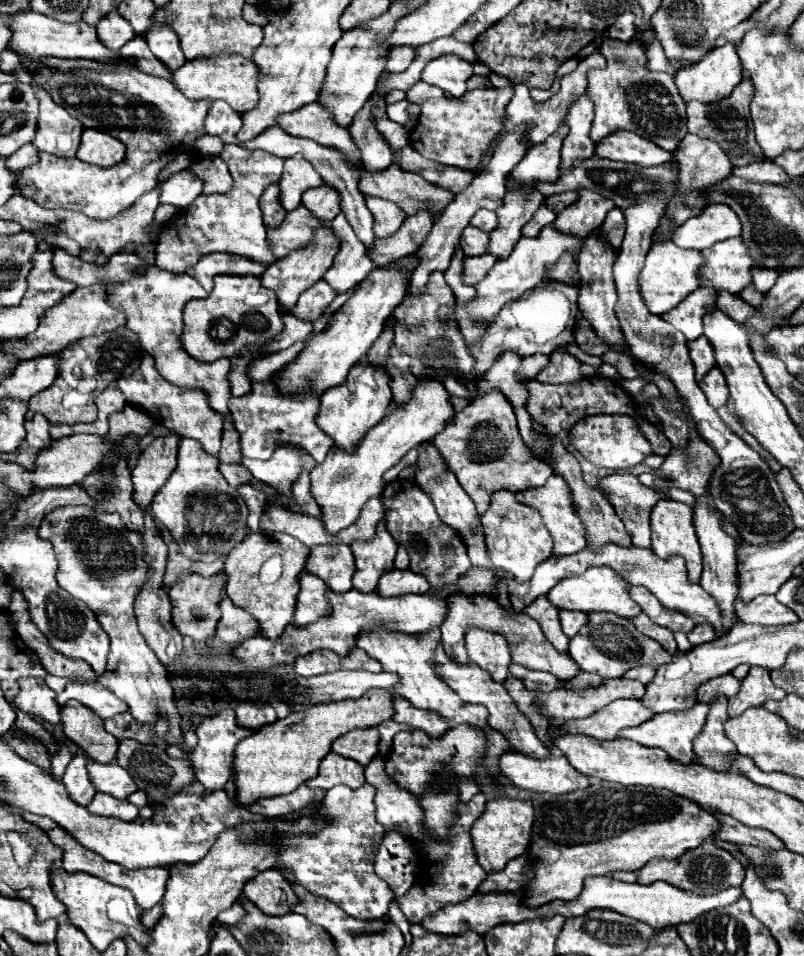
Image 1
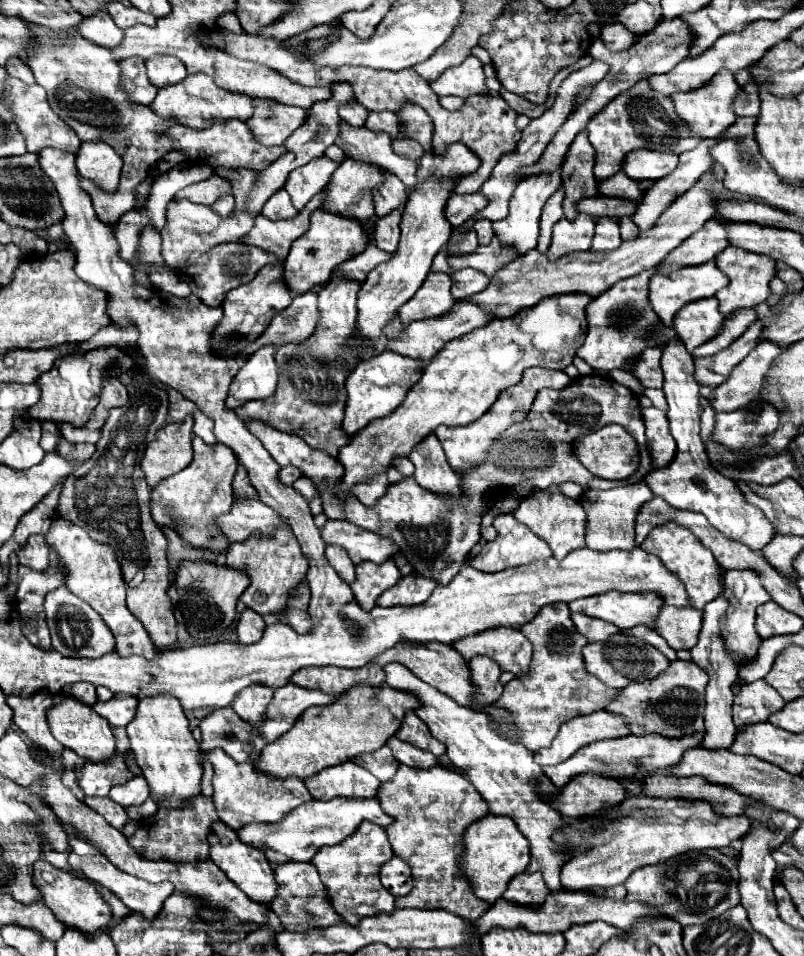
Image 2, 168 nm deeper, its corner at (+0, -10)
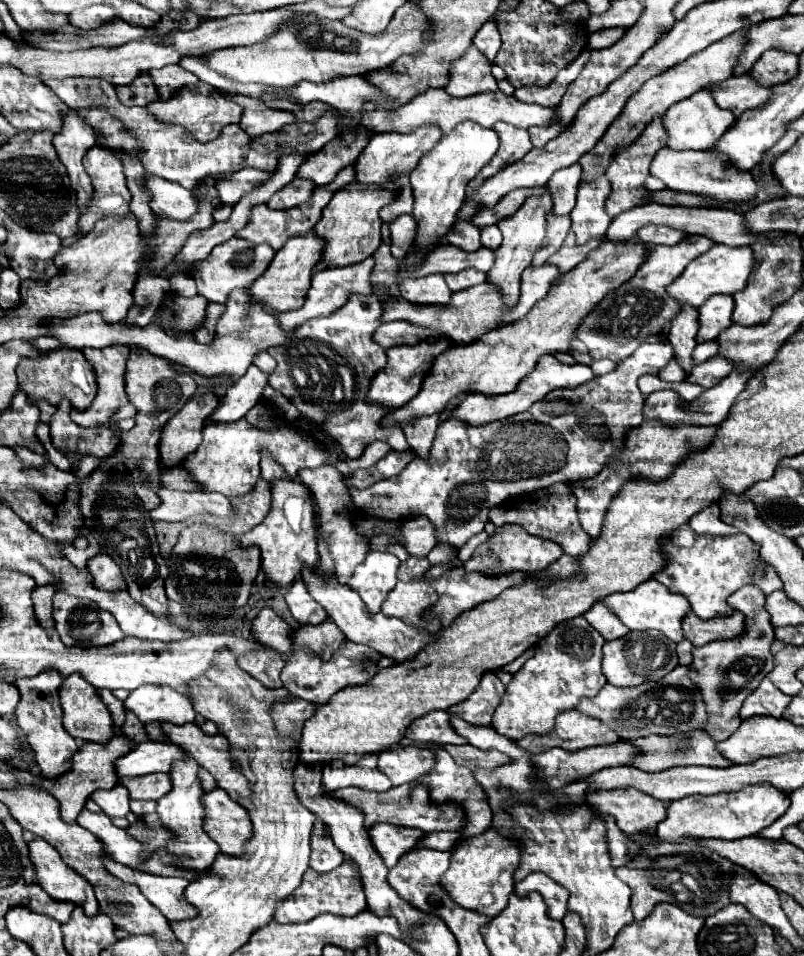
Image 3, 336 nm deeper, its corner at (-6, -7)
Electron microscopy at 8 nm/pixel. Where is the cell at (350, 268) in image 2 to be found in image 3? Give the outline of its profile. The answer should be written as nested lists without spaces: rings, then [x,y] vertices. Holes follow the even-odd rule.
[[[368,257],[360,263],[354,265],[346,265],[346,267],[324,267],[318,269],[312,277],[312,287],[308,291],[306,303],[302,309],[296,311],[284,311],[278,313],[278,323],[282,323],[282,327],[286,327],[286,331],[294,331],[298,329],[302,323],[306,323],[308,319],[314,317],[322,317],[322,315],[330,315],[330,311],[336,311],[338,307],[342,307],[342,303],[346,303],[346,299],[350,299],[350,291],[358,291],[360,295],[370,295],[372,293],[372,283],[370,283],[370,273],[374,267],[374,259]]]

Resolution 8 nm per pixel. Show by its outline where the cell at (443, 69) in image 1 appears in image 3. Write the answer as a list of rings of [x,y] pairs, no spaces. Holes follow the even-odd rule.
[[[470,45],[462,59],[456,59],[450,67],[450,81],[444,91],[452,97],[470,97],[484,91],[498,91],[492,75],[492,63]]]

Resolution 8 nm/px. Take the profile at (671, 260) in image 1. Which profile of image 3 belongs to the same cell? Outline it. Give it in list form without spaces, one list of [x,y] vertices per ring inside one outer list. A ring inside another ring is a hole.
[[[714,245],[704,255],[696,257],[686,271],[668,287],[668,293],[674,295],[680,303],[690,303],[694,307],[700,307],[710,295],[716,293],[736,293],[742,291],[748,283],[750,271],[754,267],[754,251],[752,247],[726,247],[726,245]]]

